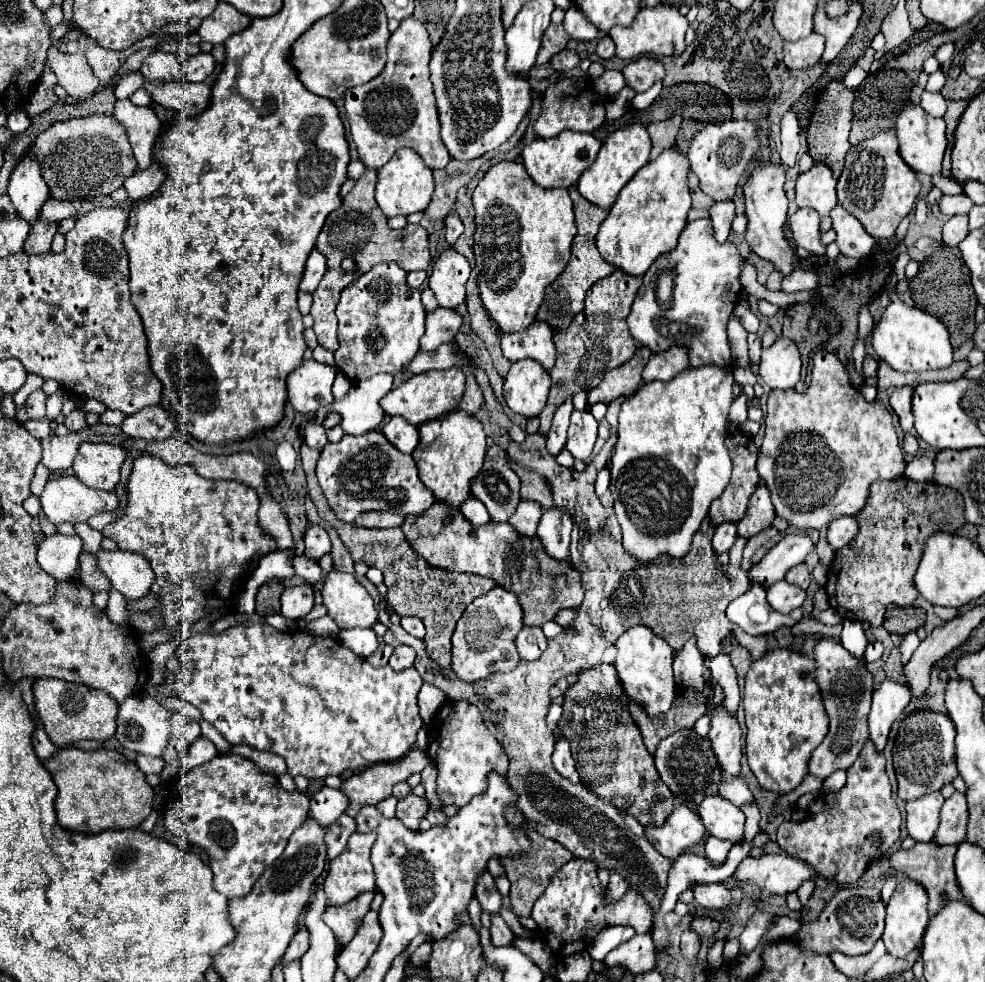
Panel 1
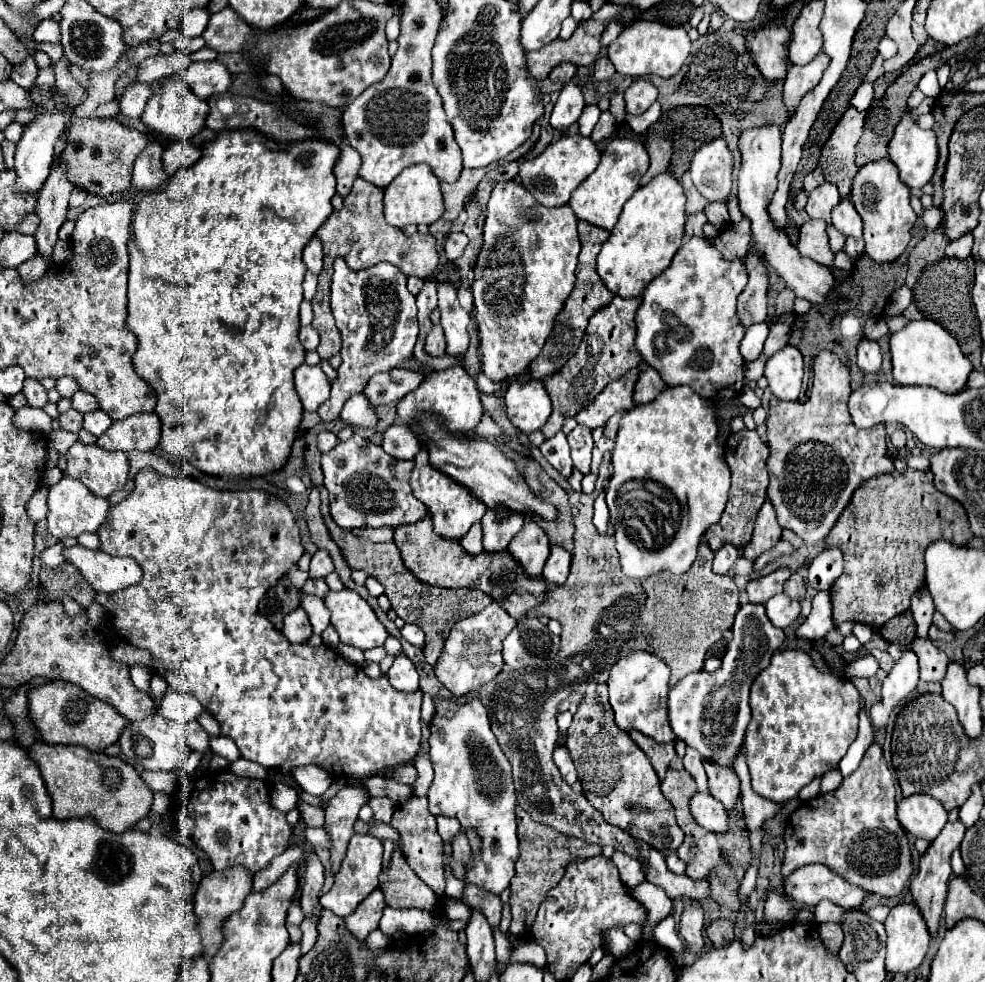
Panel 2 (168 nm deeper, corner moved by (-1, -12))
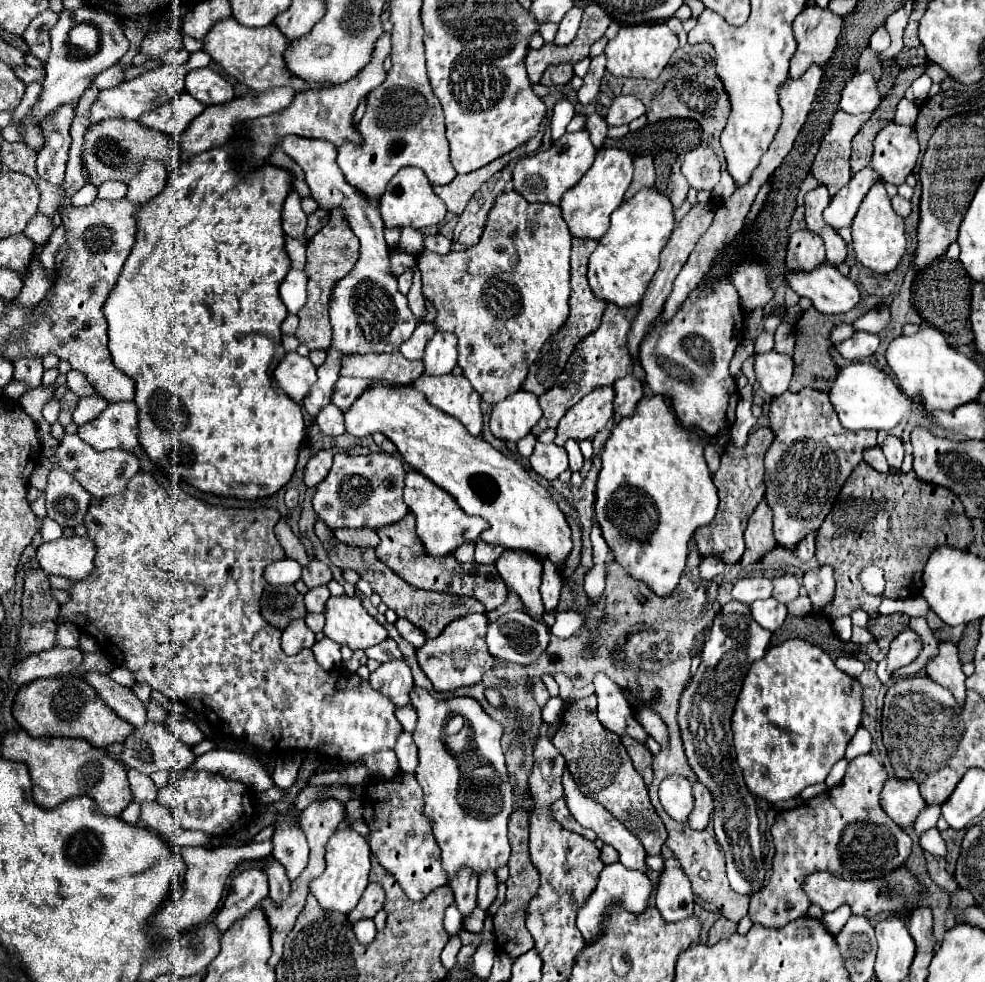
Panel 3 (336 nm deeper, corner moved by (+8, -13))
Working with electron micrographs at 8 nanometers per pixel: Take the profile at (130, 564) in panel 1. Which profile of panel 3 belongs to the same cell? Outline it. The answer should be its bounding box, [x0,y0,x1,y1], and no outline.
[36,535,94,581]

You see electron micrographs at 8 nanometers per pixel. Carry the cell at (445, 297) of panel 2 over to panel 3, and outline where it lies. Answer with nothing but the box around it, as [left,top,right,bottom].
[422,333,456,375]

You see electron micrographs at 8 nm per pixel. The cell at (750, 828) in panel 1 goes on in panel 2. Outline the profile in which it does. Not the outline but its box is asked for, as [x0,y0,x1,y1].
[703,760,739,810]

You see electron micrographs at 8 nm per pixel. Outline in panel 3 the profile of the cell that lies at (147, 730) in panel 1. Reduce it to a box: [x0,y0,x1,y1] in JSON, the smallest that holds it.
[122,721,194,775]

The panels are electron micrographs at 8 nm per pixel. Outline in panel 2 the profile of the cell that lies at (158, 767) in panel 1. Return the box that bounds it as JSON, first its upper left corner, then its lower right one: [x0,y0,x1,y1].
[141,770,177,792]

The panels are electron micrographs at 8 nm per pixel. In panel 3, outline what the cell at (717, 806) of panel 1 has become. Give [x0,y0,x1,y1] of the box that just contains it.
[660,775,692,821]

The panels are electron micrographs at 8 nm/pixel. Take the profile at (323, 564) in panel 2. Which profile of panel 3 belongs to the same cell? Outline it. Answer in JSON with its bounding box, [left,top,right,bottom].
[302,559,332,589]

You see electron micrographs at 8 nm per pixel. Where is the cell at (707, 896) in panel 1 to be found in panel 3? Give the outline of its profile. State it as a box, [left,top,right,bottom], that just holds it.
[562,767,648,871]

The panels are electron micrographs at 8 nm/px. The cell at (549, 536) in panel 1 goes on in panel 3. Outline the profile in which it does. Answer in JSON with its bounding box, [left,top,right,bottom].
[540,561,562,613]

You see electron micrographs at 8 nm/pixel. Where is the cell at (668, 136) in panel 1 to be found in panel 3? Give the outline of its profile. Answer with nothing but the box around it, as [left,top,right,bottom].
[626,157,654,199]

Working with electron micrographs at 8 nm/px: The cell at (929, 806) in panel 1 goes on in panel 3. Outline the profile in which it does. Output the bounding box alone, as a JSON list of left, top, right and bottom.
[880,777,926,827]

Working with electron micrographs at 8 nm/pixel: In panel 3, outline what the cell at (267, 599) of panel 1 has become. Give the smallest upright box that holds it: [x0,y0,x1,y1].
[262,585,306,629]

